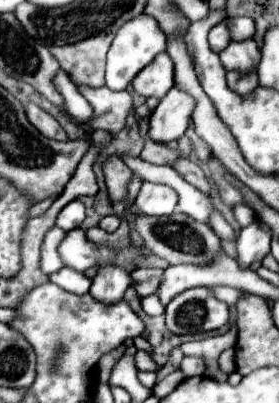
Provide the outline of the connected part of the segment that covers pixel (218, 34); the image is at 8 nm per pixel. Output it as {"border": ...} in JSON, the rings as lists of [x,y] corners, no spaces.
{"border":[[[227,19],[217,23],[211,31],[209,31],[209,45],[215,53],[221,53],[227,45],[231,43],[231,33],[229,33],[229,27],[227,27]]]}

